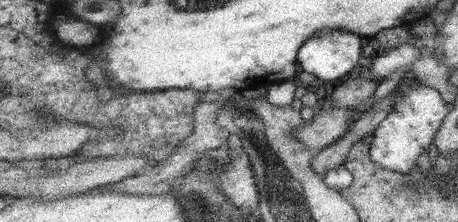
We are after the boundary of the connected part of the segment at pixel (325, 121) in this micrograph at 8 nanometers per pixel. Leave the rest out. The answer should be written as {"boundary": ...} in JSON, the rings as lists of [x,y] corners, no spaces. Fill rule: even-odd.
{"boundary":[[[334,106],[332,110],[314,116],[312,123],[297,129],[295,136],[313,153],[318,153],[339,140],[349,130],[348,123],[356,121],[358,117],[360,114],[356,109]]]}

